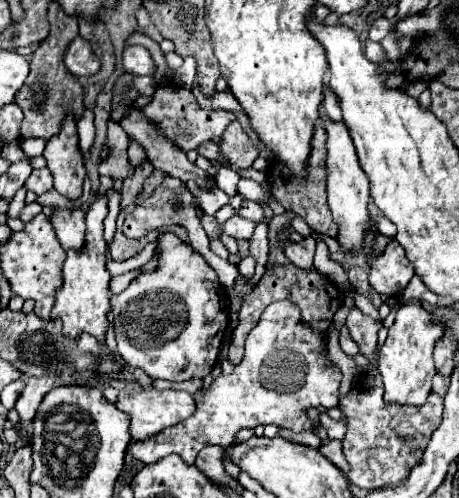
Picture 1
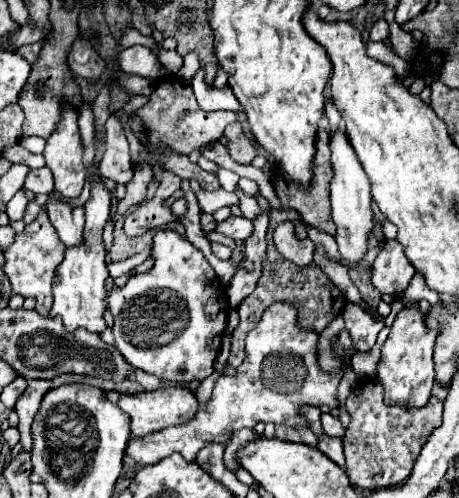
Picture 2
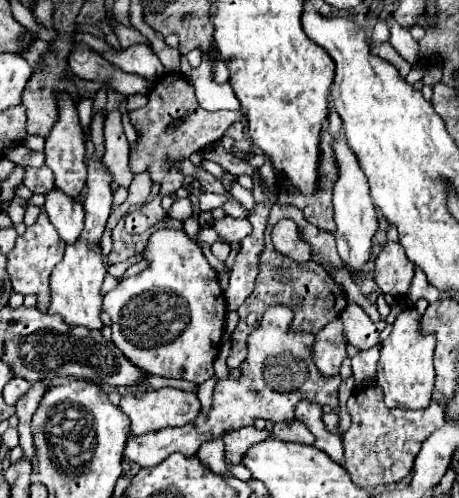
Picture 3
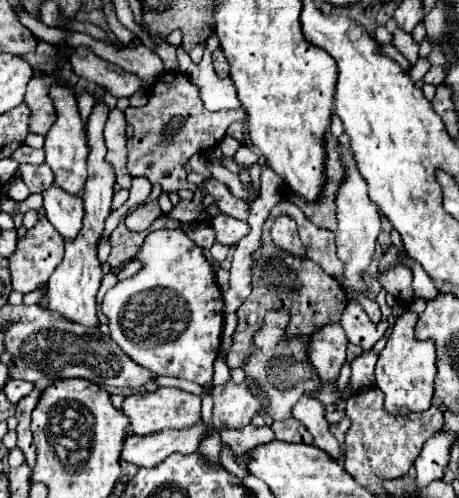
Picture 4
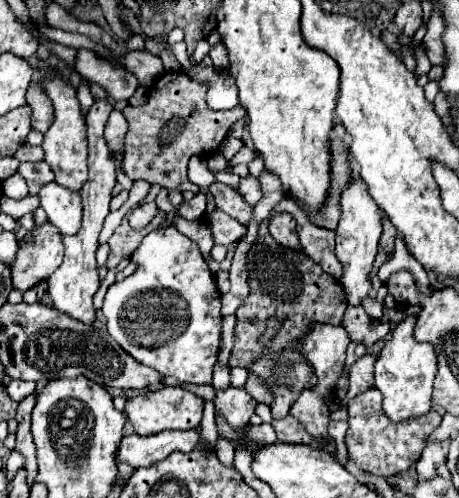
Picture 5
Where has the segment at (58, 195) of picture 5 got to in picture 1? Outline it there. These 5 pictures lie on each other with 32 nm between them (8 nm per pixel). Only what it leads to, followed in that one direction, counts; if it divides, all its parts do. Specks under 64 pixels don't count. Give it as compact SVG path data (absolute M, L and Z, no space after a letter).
M52 208L52 226L64 250L80 248L84 244L84 212L80 208Z

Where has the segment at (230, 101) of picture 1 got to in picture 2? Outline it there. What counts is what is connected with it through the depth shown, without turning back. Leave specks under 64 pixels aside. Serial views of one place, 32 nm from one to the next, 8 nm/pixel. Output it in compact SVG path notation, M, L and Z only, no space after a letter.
M204 66L194 74L192 78L192 88L196 94L196 100L202 110L232 110L240 112L240 104L230 88L216 88L204 80Z

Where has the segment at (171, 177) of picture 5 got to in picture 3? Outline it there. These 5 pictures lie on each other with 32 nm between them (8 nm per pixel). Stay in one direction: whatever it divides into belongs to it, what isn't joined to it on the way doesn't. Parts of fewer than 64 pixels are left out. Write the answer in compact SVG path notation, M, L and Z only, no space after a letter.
M166 74L158 80L158 84L148 94L148 104L144 108L128 112L128 118L134 124L138 136L136 146L130 148L130 170L134 174L148 172L152 182L160 184L160 194L152 202L144 202L142 206L126 214L126 230L130 234L140 234L168 216L168 212L164 212L160 206L160 198L164 194L174 194L184 186L184 174L180 172L178 162L190 158L194 152L202 152L208 144L218 142L224 136L226 128L232 122L242 120L242 116L244 114L240 110L206 112L198 104L194 86L180 74Z

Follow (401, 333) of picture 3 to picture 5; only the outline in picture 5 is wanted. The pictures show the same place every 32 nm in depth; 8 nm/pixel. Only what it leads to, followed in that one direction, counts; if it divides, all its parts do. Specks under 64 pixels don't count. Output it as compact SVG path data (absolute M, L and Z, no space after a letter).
M408 316L404 322L400 322L390 340L380 350L380 356L374 366L376 374L376 388L382 392L382 408L388 420L394 424L414 420L426 412L430 412L432 402L432 382L436 376L436 354L430 344L422 344L414 340L414 316Z

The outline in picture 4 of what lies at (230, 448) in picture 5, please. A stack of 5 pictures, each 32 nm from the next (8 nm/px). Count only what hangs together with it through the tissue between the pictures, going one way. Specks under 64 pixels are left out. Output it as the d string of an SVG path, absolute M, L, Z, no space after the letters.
M222 444L220 461L224 468L226 468L230 472L234 472L234 474L238 474L240 478L242 478L242 476L246 474L246 472L242 470L242 468L238 468L238 465L234 460L232 451L224 444Z

